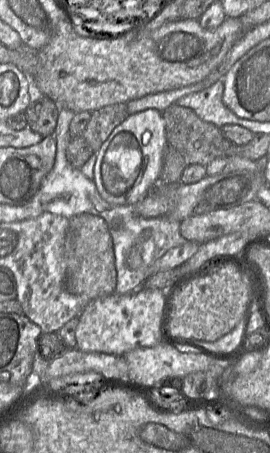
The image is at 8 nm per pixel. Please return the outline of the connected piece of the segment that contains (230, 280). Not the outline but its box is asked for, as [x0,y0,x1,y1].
[169,263,254,342]

